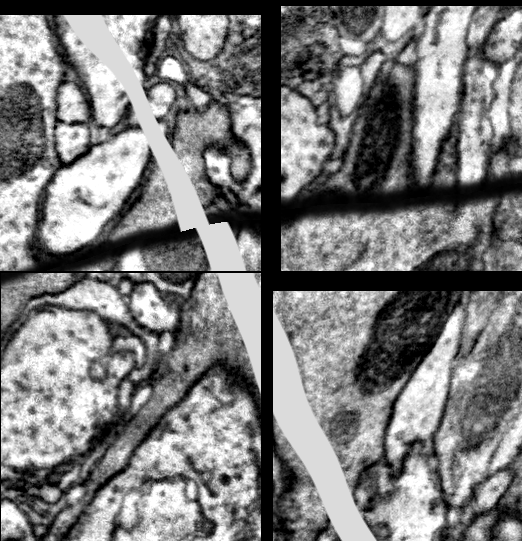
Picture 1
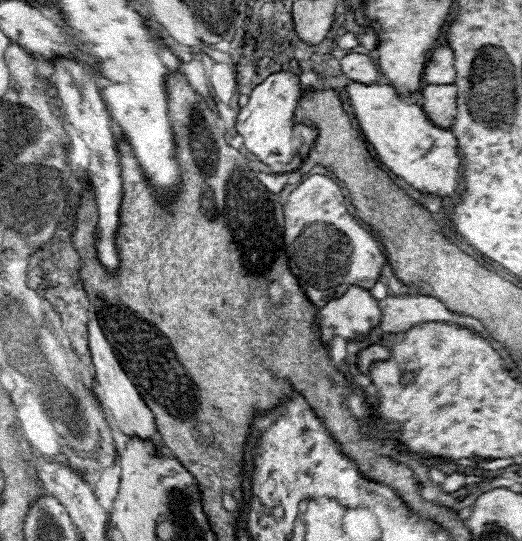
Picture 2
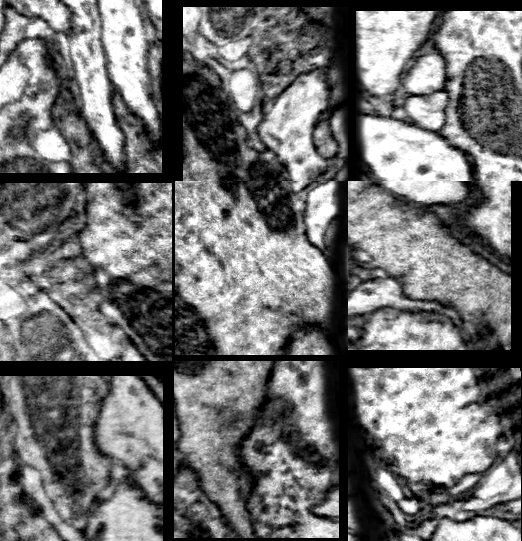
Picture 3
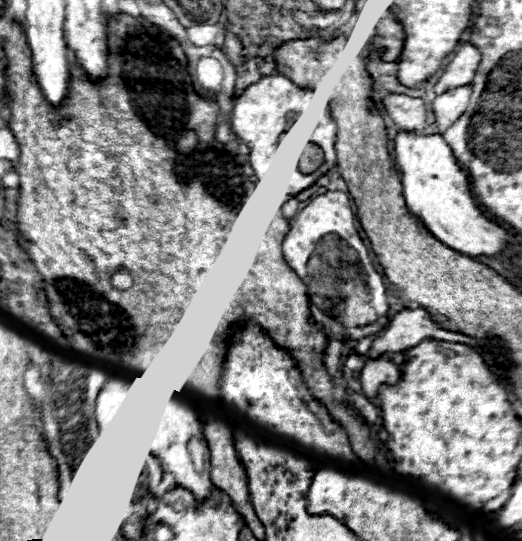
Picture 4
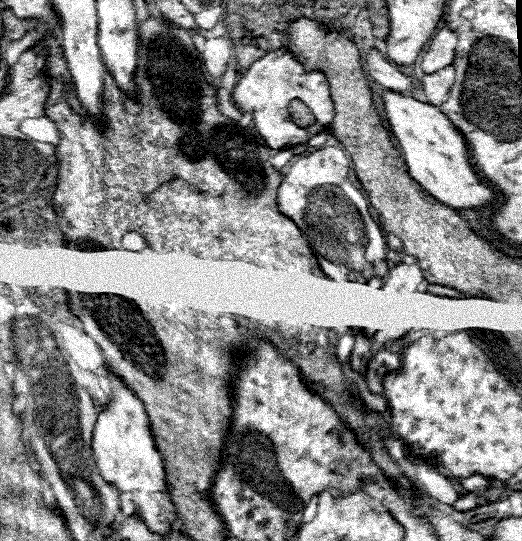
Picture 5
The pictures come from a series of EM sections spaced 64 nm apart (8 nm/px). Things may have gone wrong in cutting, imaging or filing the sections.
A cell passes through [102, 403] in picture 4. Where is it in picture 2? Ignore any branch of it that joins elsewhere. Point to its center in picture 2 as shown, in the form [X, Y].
[122, 397]

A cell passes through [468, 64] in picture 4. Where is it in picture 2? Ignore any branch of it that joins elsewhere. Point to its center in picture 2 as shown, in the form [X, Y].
[439, 71]

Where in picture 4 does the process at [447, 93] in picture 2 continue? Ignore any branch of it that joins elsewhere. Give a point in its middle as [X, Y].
[449, 108]

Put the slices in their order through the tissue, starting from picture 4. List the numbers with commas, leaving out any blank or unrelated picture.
4, 5, 3, 1, 2

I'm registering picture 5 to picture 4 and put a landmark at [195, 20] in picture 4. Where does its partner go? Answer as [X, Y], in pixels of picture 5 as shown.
[203, 1]

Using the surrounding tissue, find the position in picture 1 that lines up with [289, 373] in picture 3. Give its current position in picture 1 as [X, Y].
[246, 387]

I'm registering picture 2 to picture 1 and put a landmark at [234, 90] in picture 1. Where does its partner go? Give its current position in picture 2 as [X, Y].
[290, 64]

